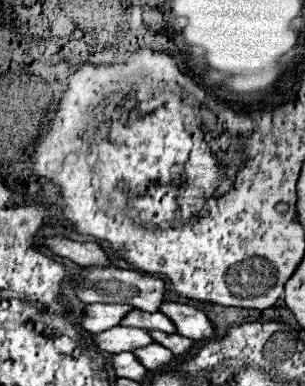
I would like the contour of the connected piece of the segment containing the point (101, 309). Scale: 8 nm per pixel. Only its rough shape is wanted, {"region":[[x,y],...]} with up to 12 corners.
{"region":[[93,303],[85,307],[81,327],[101,333],[121,325],[129,305]]}

